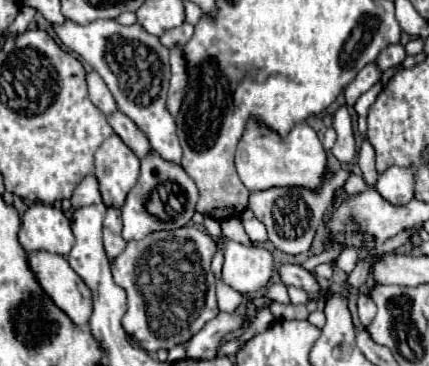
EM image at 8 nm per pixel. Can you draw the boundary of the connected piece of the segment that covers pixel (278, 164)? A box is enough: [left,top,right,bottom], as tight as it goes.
[236,118,326,192]

